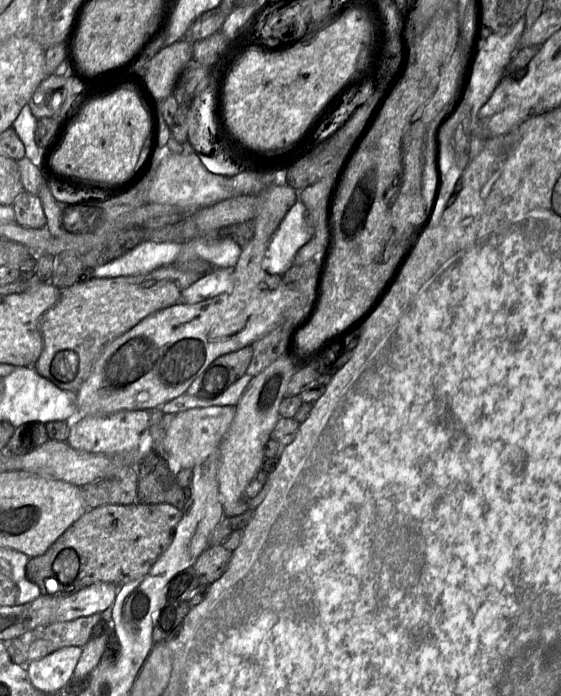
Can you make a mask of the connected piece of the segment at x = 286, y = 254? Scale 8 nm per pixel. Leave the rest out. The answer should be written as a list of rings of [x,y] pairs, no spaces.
[[[298,198],[272,236],[262,260],[262,269],[268,274],[283,275],[292,267],[296,253],[312,236],[308,211]]]

